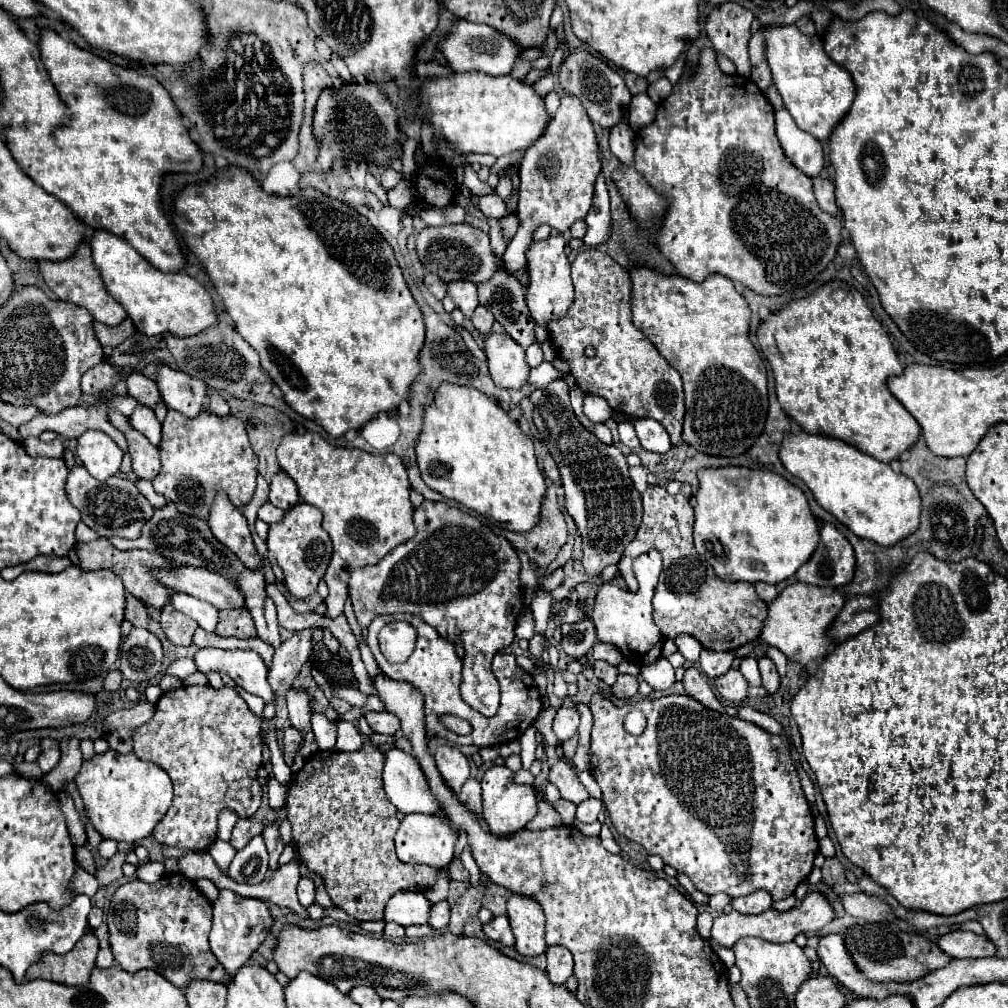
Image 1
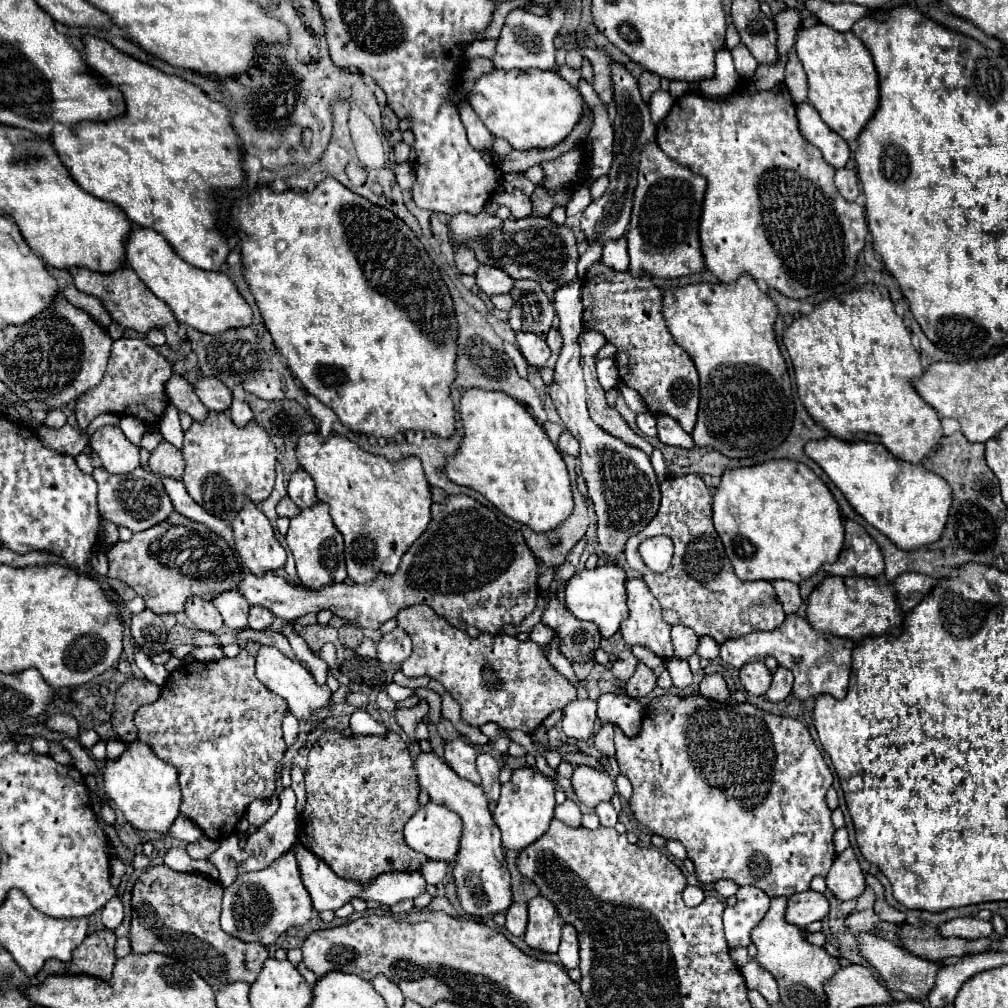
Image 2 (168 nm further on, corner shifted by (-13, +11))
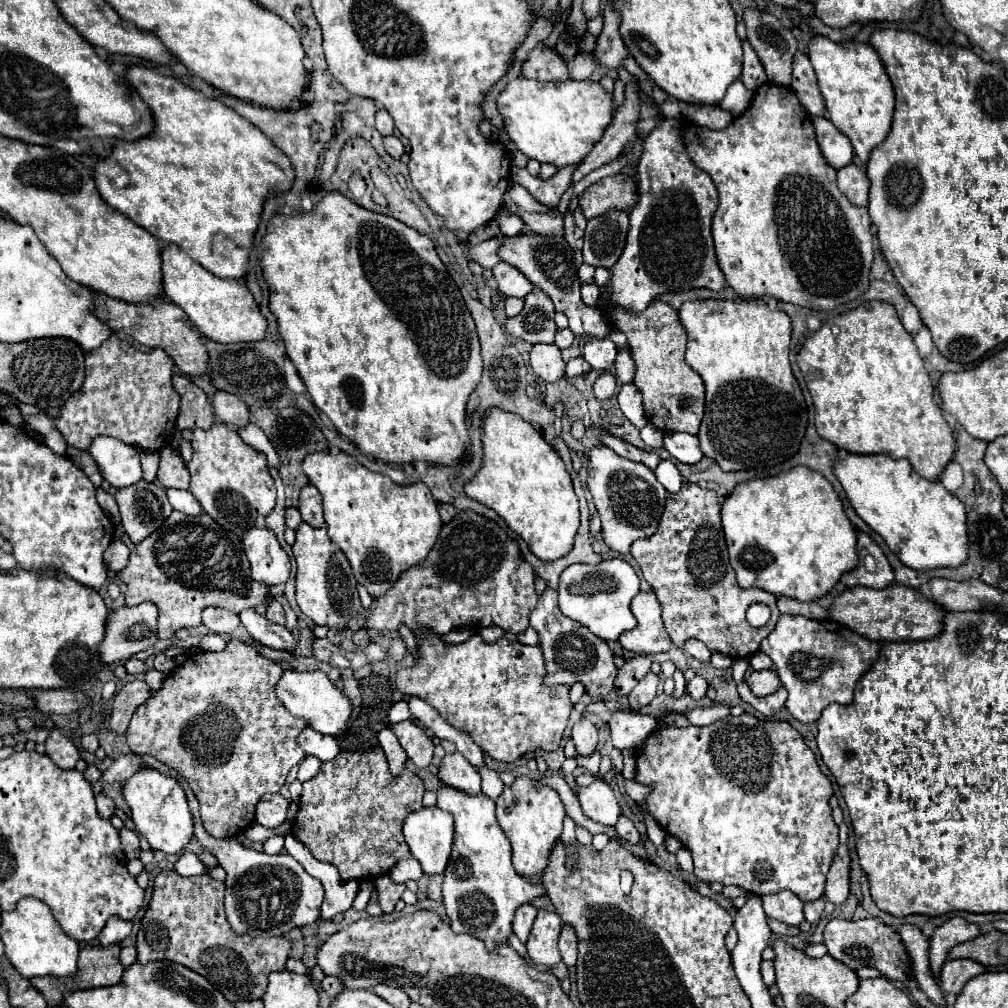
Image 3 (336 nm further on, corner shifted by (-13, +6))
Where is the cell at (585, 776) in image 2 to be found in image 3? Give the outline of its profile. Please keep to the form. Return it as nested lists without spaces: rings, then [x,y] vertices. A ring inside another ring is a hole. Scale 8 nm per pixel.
[[[594,781],[588,787],[580,787],[578,801],[582,805],[584,815],[602,825],[616,825],[616,819],[622,813],[612,787],[604,781]]]

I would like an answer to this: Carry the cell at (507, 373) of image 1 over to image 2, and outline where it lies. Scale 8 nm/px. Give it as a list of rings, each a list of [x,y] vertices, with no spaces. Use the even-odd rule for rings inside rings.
[[[518,332],[516,338],[518,338],[518,348],[524,354],[526,362],[530,366],[542,368],[546,364],[546,360],[550,358],[550,354],[552,354],[546,340],[542,340],[540,336],[536,336],[532,332]]]

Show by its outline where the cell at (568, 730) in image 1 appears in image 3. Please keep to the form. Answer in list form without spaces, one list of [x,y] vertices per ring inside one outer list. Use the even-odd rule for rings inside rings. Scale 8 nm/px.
[[[580,717],[576,721],[576,725],[572,727],[572,737],[570,739],[576,745],[578,755],[592,755],[596,745],[598,745],[598,731],[596,731],[592,721],[588,721],[586,717]]]

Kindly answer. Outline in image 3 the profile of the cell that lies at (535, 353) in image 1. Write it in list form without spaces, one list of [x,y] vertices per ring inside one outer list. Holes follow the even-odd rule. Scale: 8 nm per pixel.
[[[560,329],[560,331],[556,333],[556,337],[554,337],[554,345],[556,345],[558,349],[570,347],[572,341],[574,341],[574,333],[572,333],[570,329]]]

